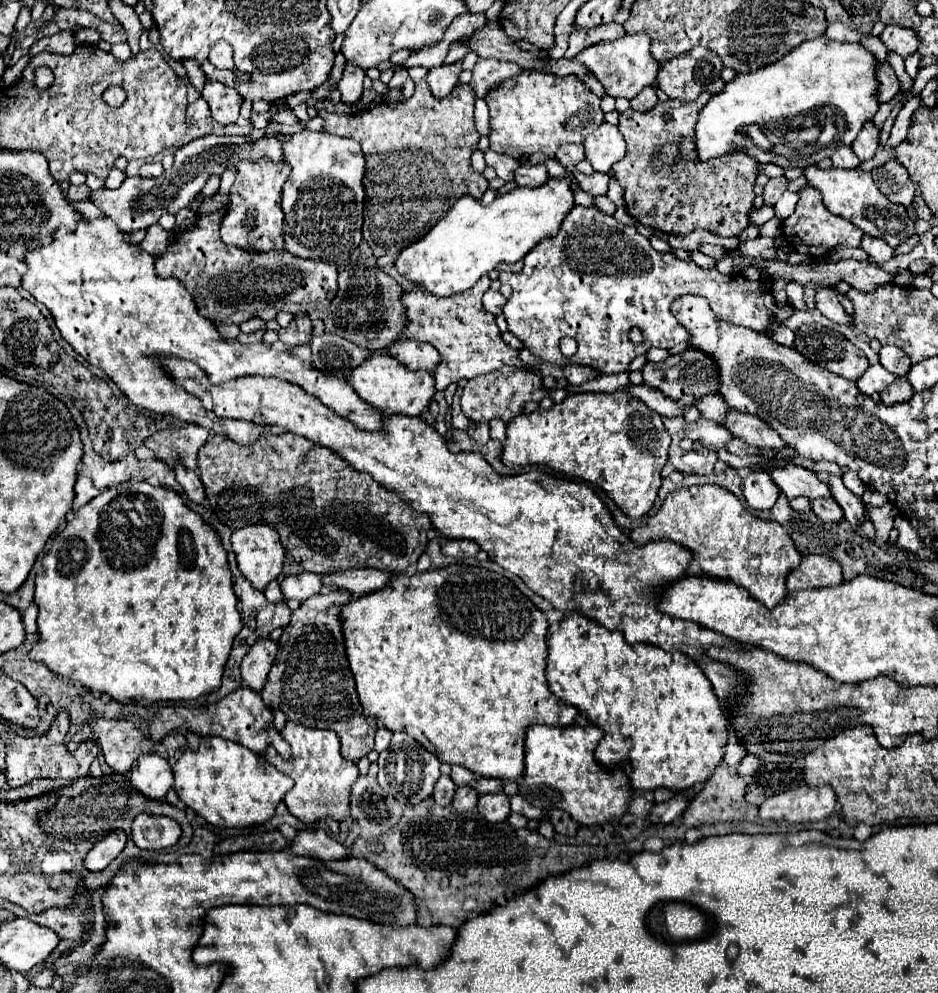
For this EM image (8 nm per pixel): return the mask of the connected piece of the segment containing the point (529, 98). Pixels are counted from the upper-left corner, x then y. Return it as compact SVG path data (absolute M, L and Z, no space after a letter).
M523 70L519 76L505 80L497 90L485 96L491 116L491 150L509 158L543 152L547 158L567 142L583 142L583 138L603 122L599 98L591 94L577 78L551 78L551 74Z

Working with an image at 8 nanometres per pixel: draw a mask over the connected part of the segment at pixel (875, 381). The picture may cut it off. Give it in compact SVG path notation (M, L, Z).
M875 364L875 366L869 366L855 384L861 394L871 396L873 392L883 390L883 386L887 386L887 382L891 382L891 372L887 372L881 364Z

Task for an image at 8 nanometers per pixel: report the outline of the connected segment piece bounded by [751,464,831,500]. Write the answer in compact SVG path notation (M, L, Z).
M763 464L751 466L753 470L765 470L771 474L773 482L779 486L779 490L791 500L791 498L829 498L831 492L827 490L825 482L819 482L819 478L815 478L815 472L803 468L803 466L771 466L771 468L763 468Z

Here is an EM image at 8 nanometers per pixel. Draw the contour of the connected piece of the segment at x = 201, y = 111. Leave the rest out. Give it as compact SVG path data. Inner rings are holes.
M197 98L195 102L189 104L187 108L187 118L189 120L197 120L197 118L209 118L209 110L207 110L207 102L203 98Z

